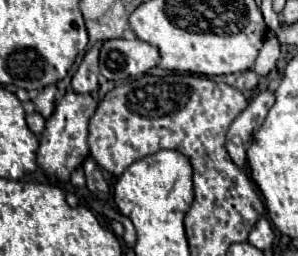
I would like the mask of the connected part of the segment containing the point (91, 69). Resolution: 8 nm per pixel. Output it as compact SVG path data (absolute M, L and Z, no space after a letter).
M95 44L83 58L83 62L79 64L73 80L71 80L71 90L77 94L89 94L95 92L99 88L97 76L99 76L99 46Z

